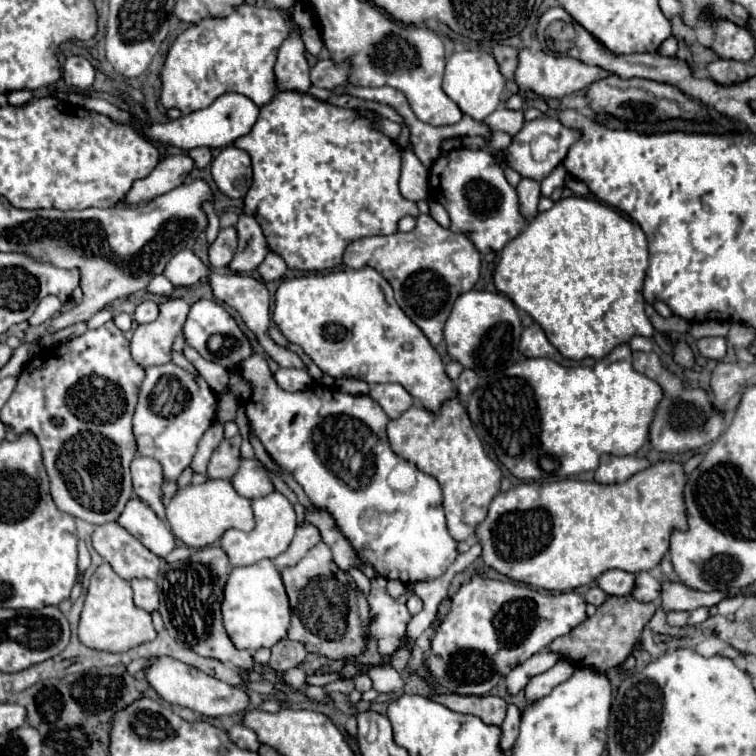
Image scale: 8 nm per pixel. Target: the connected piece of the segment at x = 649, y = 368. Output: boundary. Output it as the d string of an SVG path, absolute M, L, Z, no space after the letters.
M634 351L632 357L634 357L634 369L638 373L644 373L646 377L656 381L664 389L664 399L660 401L656 415L654 415L654 421L650 425L650 443L656 451L682 453L688 449L698 449L698 447L718 439L724 433L724 429L726 429L724 417L712 407L712 401L708 399L706 391L684 389L682 381L660 365L660 359L656 353Z

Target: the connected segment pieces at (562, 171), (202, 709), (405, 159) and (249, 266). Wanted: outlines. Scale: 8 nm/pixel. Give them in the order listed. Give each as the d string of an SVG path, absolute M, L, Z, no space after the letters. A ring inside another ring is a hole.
M558 165L546 179L544 179L544 197L550 197L550 193L560 187L564 189L566 187L566 177L568 177L568 171L564 165Z
M158 657L158 661L146 669L146 679L164 701L168 701L172 705L188 707L206 717L222 717L222 715L242 713L250 705L250 697L242 687L230 687L228 683L224 683L216 677L210 677L210 675L198 671L196 667L180 663L172 657Z
M404 149L402 153L400 193L410 201L428 199L428 169L420 163L420 159L410 149Z
M240 215L238 223L236 223L236 231L238 231L238 249L236 249L228 269L234 273L248 273L264 261L264 257L268 255L270 249L262 235L262 229L254 217Z

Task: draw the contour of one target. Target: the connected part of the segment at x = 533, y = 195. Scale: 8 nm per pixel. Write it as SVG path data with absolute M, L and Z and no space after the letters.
M522 179L516 187L518 199L520 199L520 213L526 221L532 221L536 217L536 207L540 199L540 183L532 179Z

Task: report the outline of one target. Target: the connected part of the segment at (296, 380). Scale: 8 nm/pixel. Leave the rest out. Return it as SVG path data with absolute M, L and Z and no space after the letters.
M280 367L274 373L274 377L276 377L276 383L284 391L302 391L314 383L314 379L306 373L306 369L282 369Z

